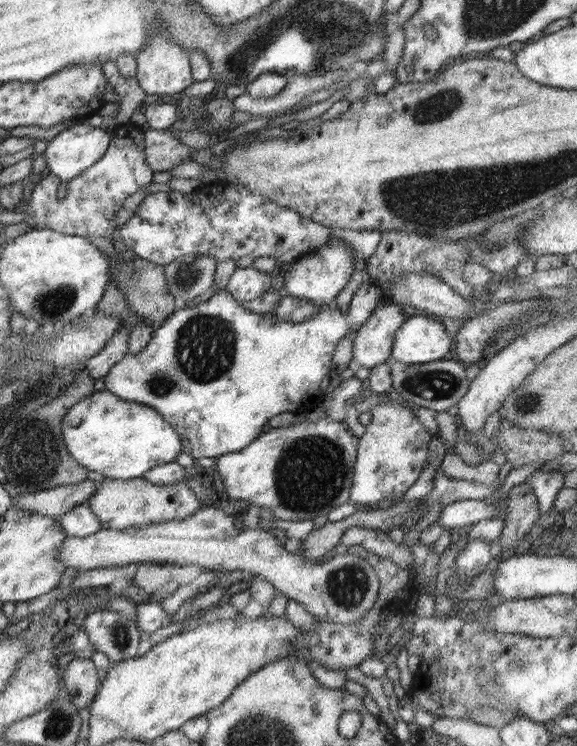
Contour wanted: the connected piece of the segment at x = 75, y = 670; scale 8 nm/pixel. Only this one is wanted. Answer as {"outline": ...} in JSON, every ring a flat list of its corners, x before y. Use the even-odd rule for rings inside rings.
{"outline":[[74,656,68,666,61,669,61,676,70,701,79,709,88,707,101,684,92,659]]}

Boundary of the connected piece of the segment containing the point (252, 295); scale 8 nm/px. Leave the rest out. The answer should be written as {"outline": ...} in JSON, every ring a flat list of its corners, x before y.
{"outline":[[254,266,236,267,236,271,224,288,240,304,242,301,253,301,272,288,273,275,260,272]]}

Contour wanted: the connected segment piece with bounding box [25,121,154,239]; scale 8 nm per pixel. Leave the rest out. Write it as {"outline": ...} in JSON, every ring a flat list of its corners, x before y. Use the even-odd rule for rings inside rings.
{"outline":[[127,121,120,126,111,129,111,140,106,154,96,164,78,174,76,178,64,181,55,174,49,173,40,179,40,182,32,188,30,201,26,204,26,216,28,219,28,231,30,230,54,230,65,235,80,237,104,236,111,239,112,232,116,228,114,218,122,208,122,204,128,196,132,196,138,190,145,189,152,183,154,171,146,162,144,144,141,140,144,131,132,121]]}

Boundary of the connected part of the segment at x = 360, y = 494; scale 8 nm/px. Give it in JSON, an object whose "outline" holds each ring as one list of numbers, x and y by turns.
{"outline":[[384,401,376,404,369,412,372,414,372,419,358,441,355,475,349,497,350,503,360,508,377,507,378,504,385,505,394,496,405,494,424,469,426,460,428,460,428,444,433,437,428,427,420,422,416,414,405,403]]}

